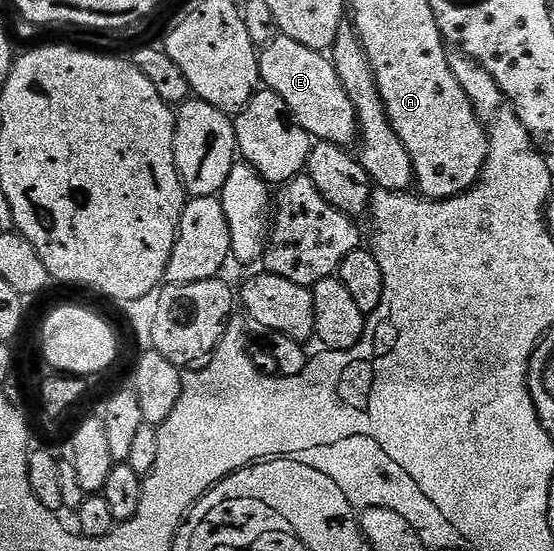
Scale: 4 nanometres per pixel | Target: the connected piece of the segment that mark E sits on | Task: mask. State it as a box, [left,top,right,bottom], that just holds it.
[258,36,359,148]

